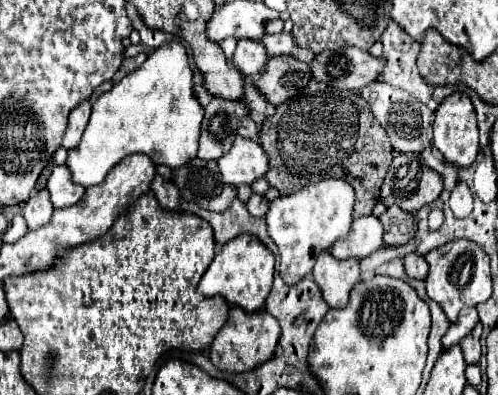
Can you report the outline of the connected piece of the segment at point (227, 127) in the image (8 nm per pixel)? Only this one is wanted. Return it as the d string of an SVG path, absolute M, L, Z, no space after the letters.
M202 85L194 87L194 95L206 111L202 121L198 157L216 161L218 157L222 157L222 153L230 151L230 145L236 137L236 127L240 119L248 117L250 111L244 101L214 97Z

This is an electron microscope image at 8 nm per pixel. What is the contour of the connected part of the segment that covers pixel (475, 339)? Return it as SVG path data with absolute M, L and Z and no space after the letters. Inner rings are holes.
M482 325L474 327L472 333L468 333L464 337L464 341L460 341L460 347L464 351L464 361L468 365L480 361L480 333L482 333Z

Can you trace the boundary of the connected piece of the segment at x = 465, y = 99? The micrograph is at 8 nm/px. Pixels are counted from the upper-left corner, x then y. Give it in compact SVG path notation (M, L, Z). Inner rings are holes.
M452 93L448 95L438 111L436 111L436 121L432 125L434 129L434 147L442 153L442 157L448 163L454 163L458 167L470 167L476 161L478 155L478 125L476 125L476 113L472 107L472 101L466 93Z

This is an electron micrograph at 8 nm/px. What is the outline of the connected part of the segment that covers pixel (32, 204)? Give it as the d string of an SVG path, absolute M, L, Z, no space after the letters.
M46 189L32 195L24 205L24 219L26 219L28 229L38 229L46 225L52 217L52 211L54 207L50 205L50 195L46 193Z

